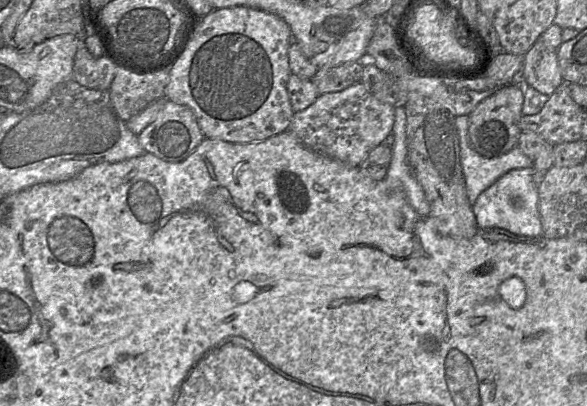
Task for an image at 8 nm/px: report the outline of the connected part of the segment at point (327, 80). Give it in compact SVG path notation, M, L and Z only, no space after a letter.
M359 62L343 63L332 67L318 68L311 79L318 94L339 92L361 82L363 65Z

